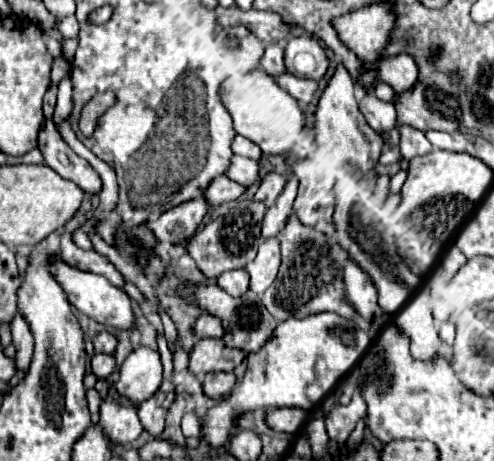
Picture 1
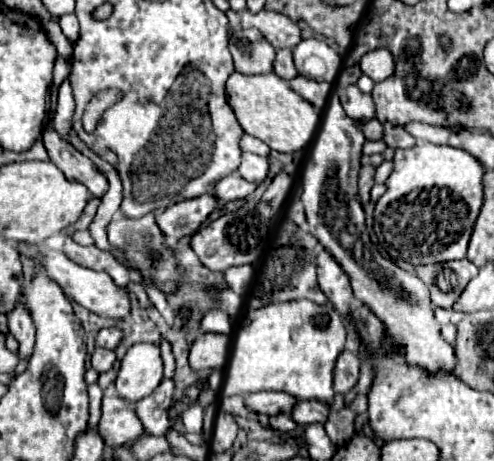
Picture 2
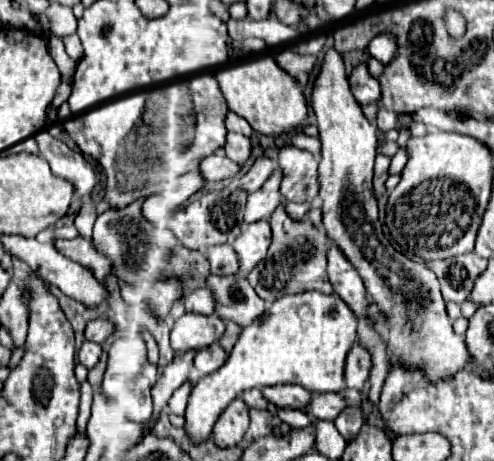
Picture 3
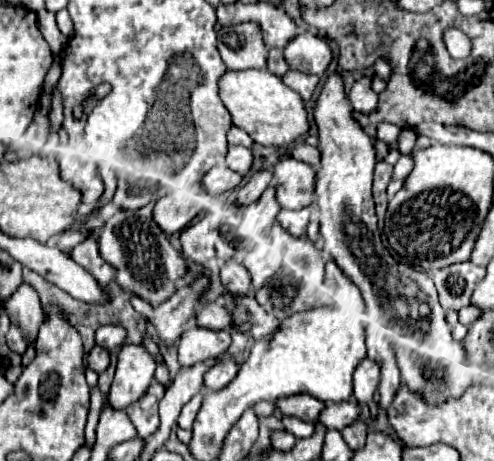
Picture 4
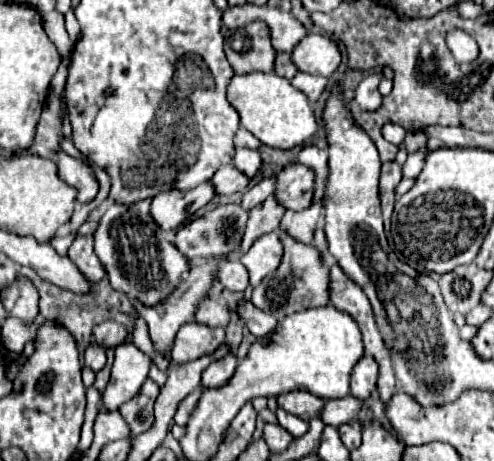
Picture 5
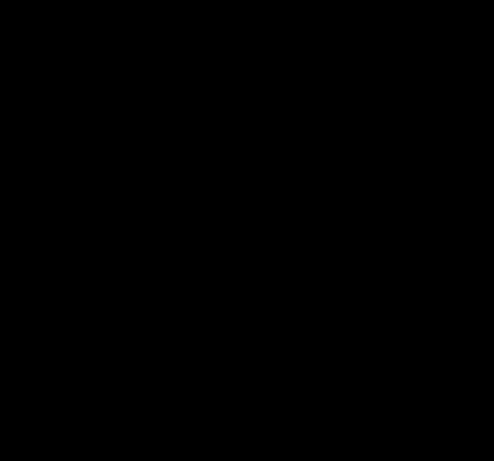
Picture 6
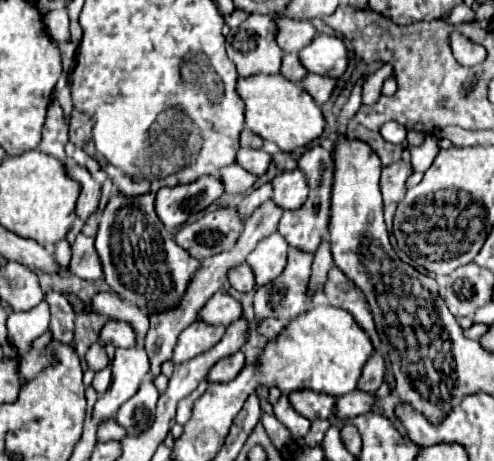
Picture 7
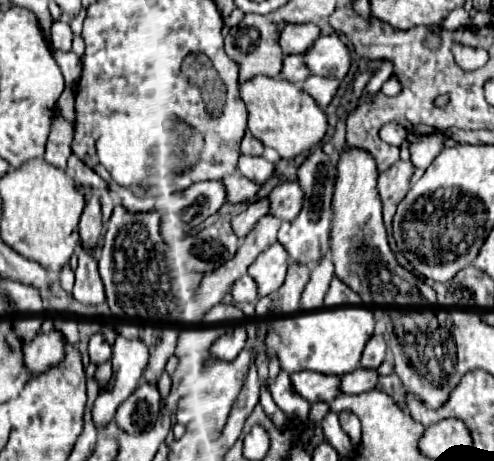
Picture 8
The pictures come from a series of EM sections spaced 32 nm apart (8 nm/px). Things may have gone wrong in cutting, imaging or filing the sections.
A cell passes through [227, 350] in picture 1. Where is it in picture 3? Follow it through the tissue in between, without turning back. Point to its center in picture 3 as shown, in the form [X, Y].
[192, 331]

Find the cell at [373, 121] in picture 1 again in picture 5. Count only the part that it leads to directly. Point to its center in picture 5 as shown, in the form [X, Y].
[368, 99]

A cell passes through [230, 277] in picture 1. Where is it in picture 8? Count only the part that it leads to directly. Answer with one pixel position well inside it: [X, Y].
[245, 290]

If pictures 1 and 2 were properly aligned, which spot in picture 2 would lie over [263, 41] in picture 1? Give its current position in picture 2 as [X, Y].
[271, 45]

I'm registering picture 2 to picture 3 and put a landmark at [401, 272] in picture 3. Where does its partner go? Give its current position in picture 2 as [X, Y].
[391, 279]

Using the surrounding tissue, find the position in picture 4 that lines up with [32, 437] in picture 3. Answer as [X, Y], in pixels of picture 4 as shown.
[39, 437]

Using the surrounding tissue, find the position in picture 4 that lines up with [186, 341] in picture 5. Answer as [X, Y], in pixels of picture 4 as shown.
[191, 343]

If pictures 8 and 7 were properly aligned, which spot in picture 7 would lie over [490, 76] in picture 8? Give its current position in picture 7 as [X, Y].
[491, 73]

